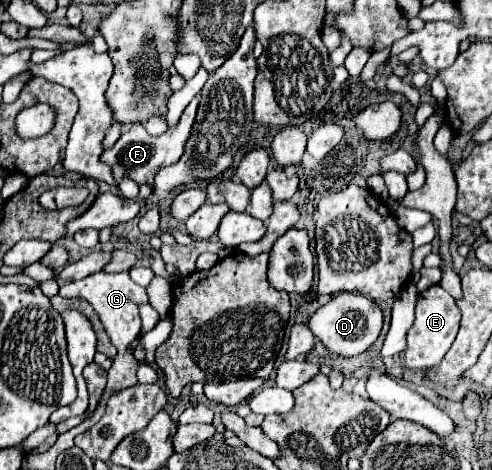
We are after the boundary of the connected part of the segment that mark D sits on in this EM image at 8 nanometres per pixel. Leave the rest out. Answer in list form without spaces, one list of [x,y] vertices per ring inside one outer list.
[[[341,292],[333,296],[325,306],[321,306],[309,320],[311,332],[325,344],[327,350],[339,356],[357,356],[377,340],[383,326],[383,312],[381,308],[361,294],[347,294]]]

